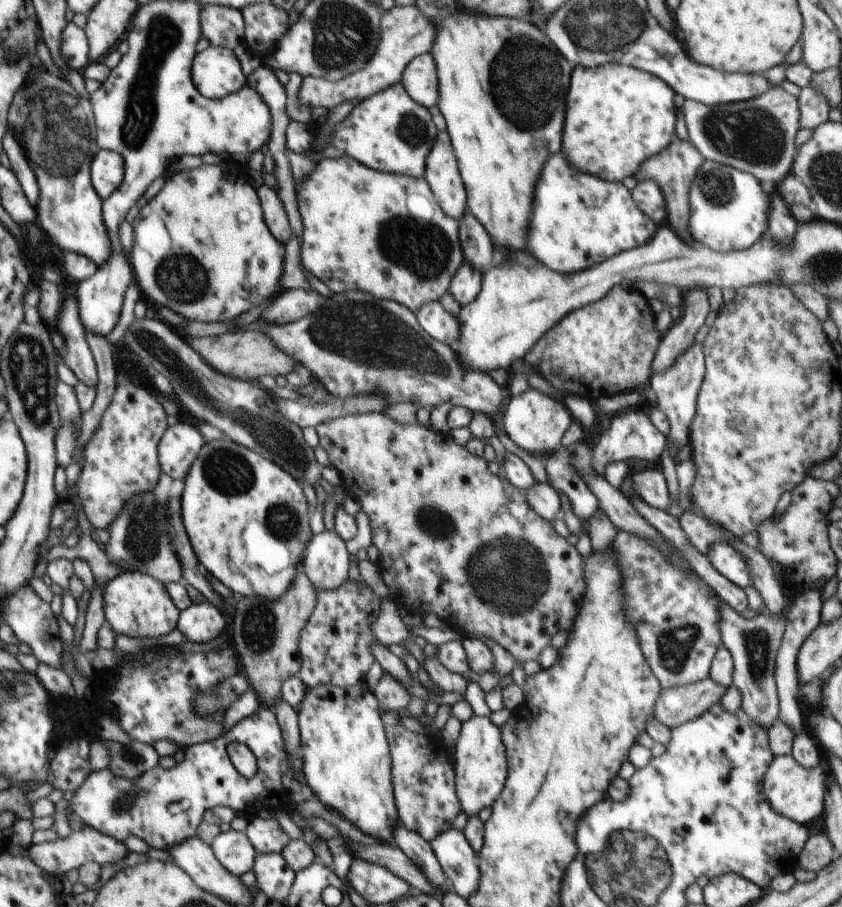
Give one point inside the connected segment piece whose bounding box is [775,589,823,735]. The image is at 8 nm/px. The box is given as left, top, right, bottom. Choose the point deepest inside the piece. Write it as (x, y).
(804, 615)

